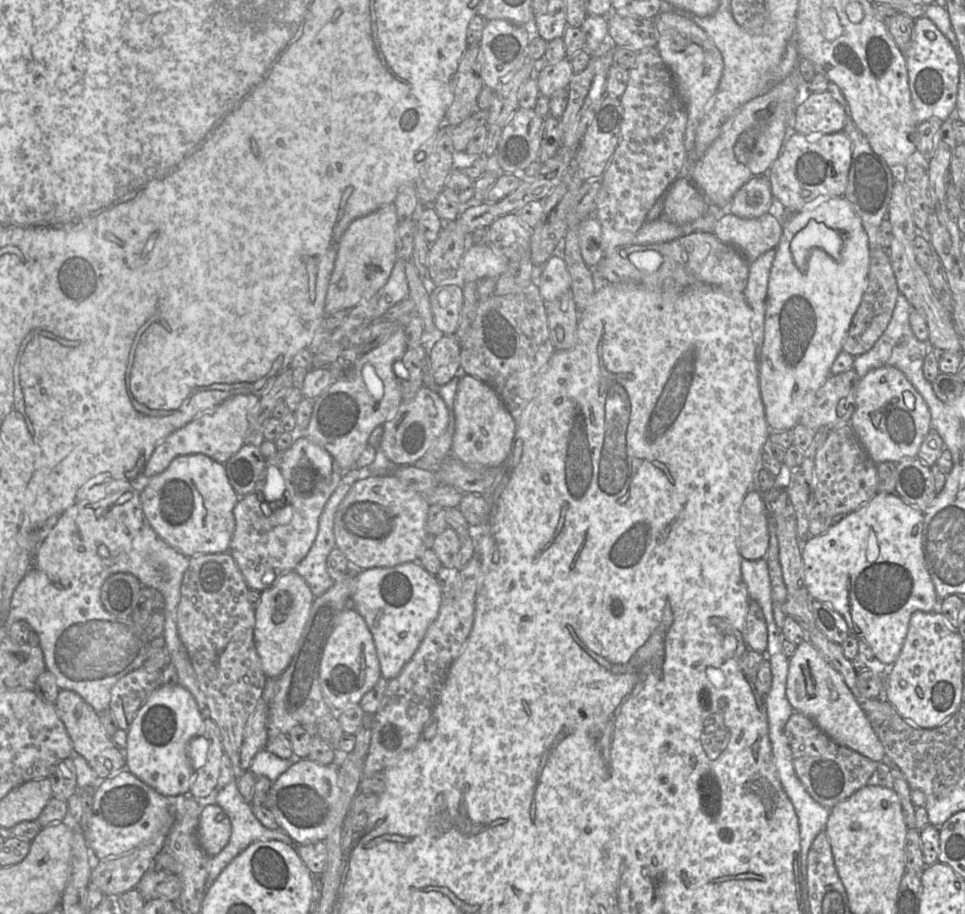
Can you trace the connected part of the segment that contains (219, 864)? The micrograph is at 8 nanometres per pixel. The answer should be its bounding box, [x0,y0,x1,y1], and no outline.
[205,781,293,891]

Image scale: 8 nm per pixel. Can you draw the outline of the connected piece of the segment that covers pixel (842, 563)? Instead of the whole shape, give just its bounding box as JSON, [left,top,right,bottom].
[802,492,939,666]

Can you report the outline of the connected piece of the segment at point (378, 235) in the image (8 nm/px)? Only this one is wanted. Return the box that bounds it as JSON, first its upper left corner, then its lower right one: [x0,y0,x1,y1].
[325,203,398,313]

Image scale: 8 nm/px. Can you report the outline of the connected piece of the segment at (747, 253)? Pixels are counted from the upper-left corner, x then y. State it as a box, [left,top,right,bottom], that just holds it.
[712,212,782,262]

